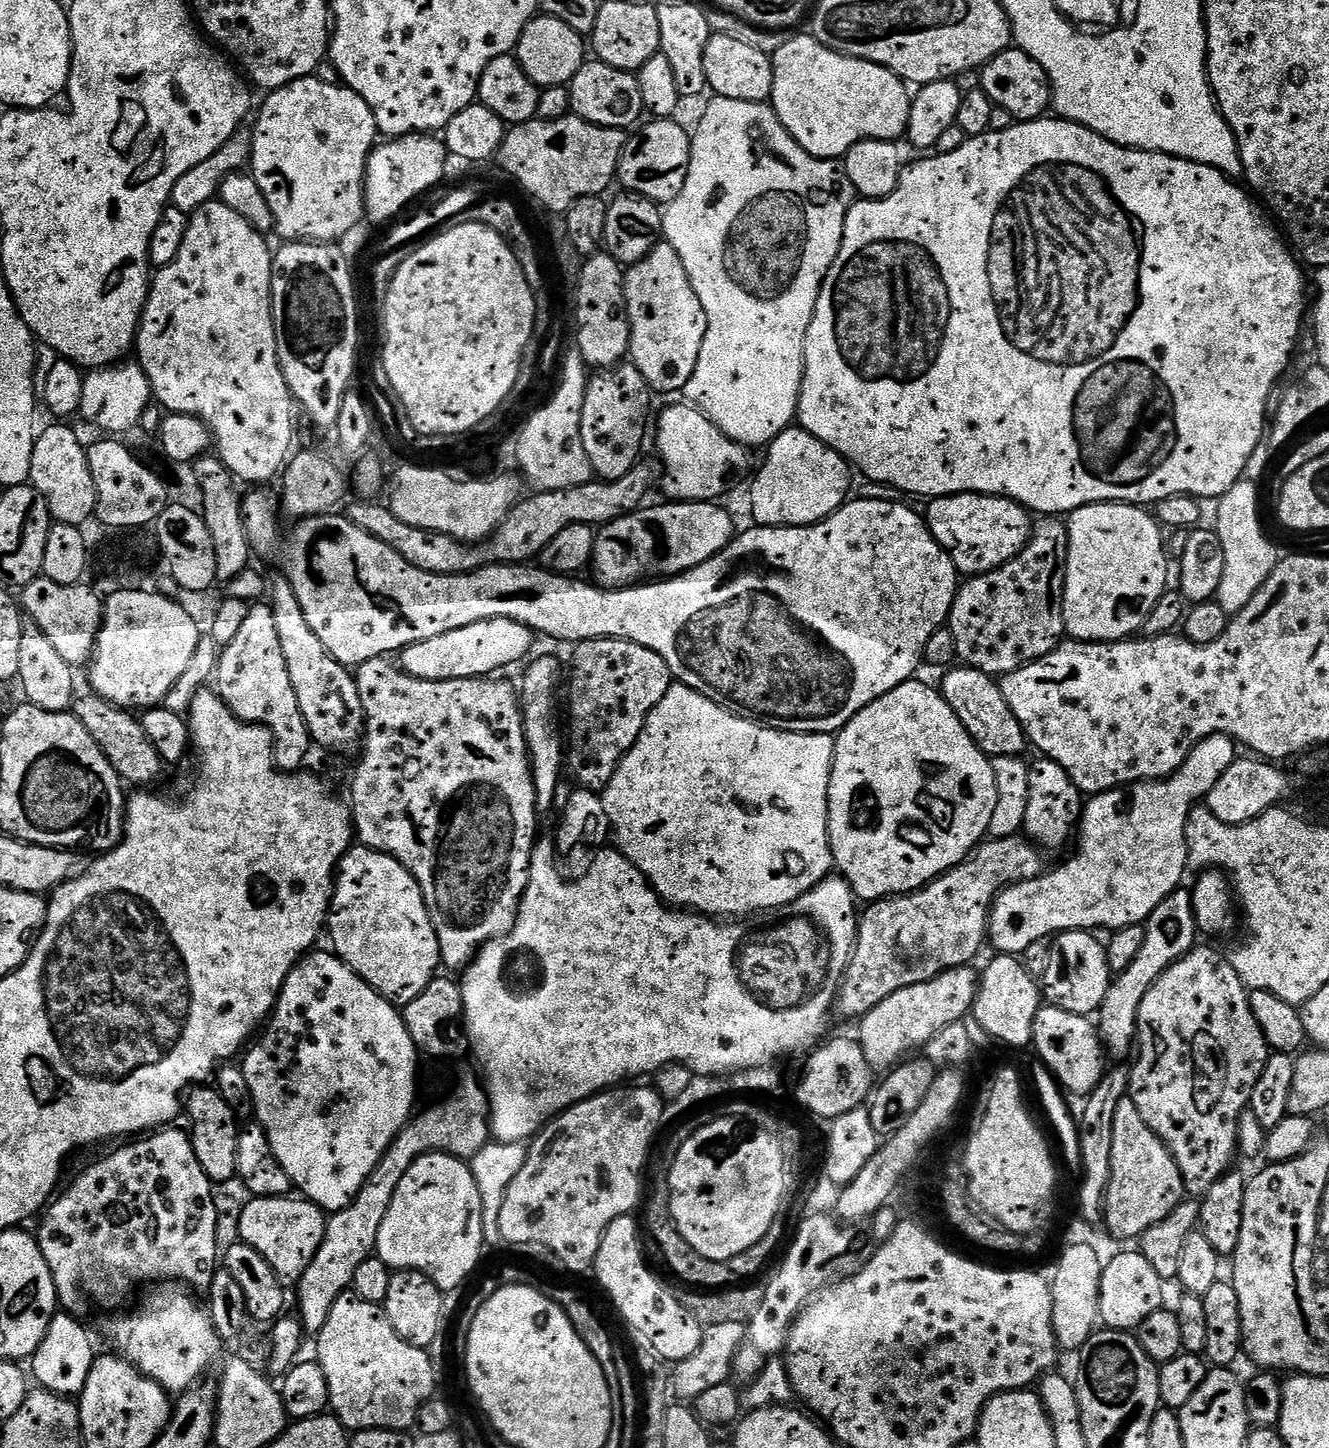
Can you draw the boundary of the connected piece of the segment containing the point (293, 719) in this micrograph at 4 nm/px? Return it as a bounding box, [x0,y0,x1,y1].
[214,603,314,772]

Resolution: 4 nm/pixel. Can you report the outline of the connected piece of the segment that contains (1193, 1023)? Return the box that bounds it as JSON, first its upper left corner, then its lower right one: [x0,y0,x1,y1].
[1128,946,1270,1198]

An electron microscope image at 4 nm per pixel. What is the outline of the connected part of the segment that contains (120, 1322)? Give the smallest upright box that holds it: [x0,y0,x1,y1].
[108,1282,222,1394]

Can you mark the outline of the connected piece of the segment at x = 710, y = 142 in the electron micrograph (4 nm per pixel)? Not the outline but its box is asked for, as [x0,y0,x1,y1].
[663,95,854,449]

